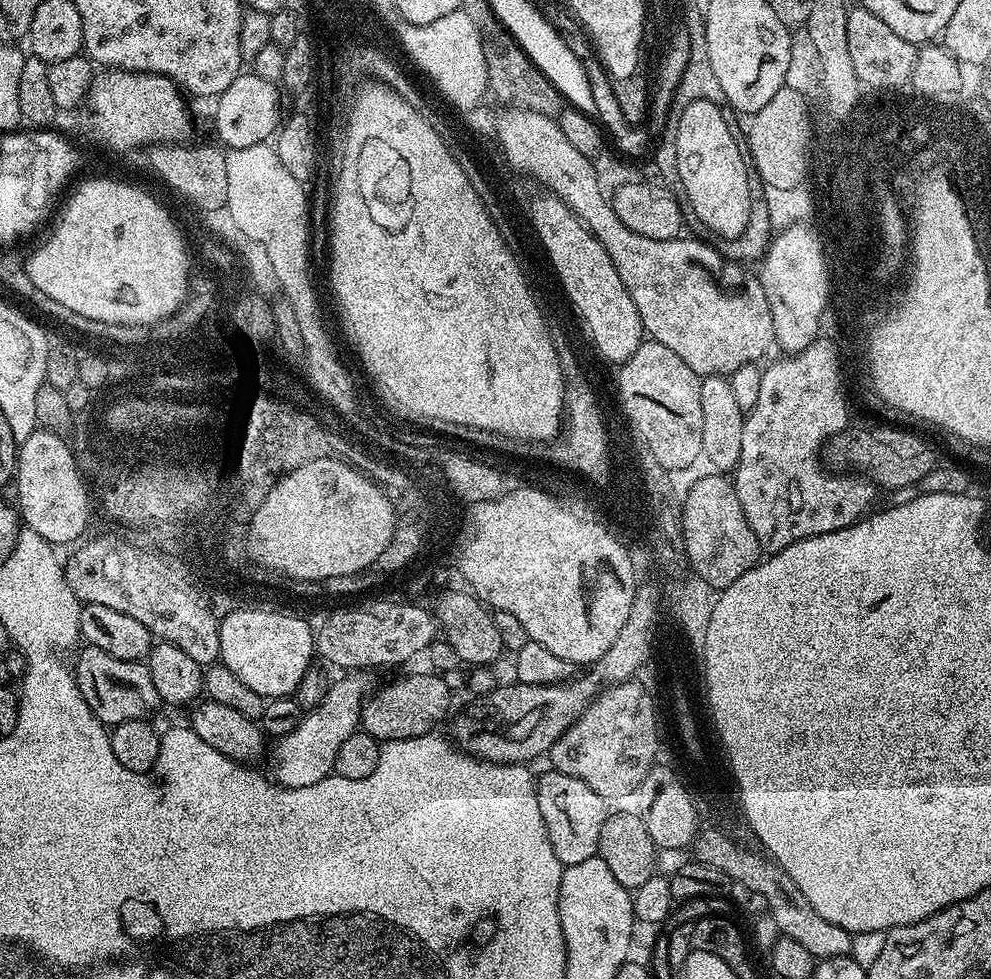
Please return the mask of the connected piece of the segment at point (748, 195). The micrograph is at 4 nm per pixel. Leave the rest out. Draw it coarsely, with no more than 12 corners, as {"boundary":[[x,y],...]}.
{"boundary":[[715,99],[679,109],[686,204],[727,241],[752,213],[746,153]]}

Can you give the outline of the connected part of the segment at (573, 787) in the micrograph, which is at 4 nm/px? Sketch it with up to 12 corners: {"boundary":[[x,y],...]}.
{"boundary":[[539,773],[538,810],[558,862],[597,855],[610,814],[586,782]]}

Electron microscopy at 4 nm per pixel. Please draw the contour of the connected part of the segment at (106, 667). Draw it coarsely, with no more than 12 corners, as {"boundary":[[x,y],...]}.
{"boundary":[[81,647],[74,675],[106,726],[161,707],[147,663]]}

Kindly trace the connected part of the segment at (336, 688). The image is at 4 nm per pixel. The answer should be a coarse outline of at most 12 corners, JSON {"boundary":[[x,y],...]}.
{"boundary":[[344,674],[276,744],[281,788],[330,775],[370,687]]}

